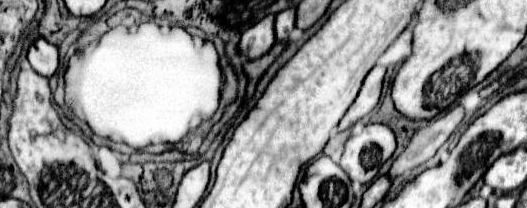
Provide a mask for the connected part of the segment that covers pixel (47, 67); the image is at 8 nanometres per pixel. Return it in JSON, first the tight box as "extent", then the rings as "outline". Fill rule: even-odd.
{"extent":[27,38,59,78],"outline":[[[37,38],[35,44],[29,48],[27,52],[27,60],[33,66],[33,70],[45,78],[55,76],[57,68],[59,68],[59,52],[57,46],[49,44],[43,38]]]}

